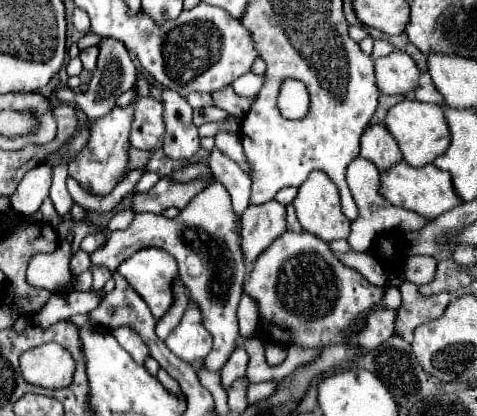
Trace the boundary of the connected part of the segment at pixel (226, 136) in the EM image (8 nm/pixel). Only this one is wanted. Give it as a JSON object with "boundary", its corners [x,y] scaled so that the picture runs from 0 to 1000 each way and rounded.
{"boundary":[[[455,317],[451,322],[451,351],[463,356],[476,375],[484,375],[509,409],[518,409],[518,389],[514,389],[514,375],[509,375],[501,327],[493,327],[484,317]]]}

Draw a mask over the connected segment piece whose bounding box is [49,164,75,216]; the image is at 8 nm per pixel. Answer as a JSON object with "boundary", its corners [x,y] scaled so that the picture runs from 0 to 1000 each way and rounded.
{"boundary":[[[136,394],[115,399],[111,447],[107,447],[103,476],[107,476],[115,505],[119,505],[128,519],[145,519],[145,510],[149,510],[149,500],[153,500],[153,490],[157,490],[153,476],[149,476],[149,466],[140,462],[140,442],[136,442],[140,423],[145,423],[145,418],[140,418],[140,399],[136,399]]]}

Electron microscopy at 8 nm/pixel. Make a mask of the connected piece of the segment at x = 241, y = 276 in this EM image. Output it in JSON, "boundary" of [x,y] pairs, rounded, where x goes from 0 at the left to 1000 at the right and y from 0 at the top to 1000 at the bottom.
{"boundary":[[[459,438],[434,442],[363,529],[346,524],[342,514],[283,514],[279,534],[262,553],[233,558],[224,567],[224,582],[212,601],[191,611],[195,639],[224,639],[233,654],[245,649],[245,639],[266,625],[287,601],[325,591],[342,596],[379,635],[388,630],[388,615],[396,606],[409,606],[421,630],[434,644],[434,659],[421,659],[413,668],[396,659],[379,659],[379,678],[396,702],[400,726],[409,726],[426,760],[426,784],[447,808],[447,837],[438,856],[426,865],[426,885],[459,894],[468,875],[476,870],[480,851],[493,841],[501,817],[501,788],[497,788],[497,731],[509,707],[509,678],[518,663],[518,639],[509,630],[509,601],[501,591],[501,519],[488,510],[484,471],[476,466],[472,447]]]}

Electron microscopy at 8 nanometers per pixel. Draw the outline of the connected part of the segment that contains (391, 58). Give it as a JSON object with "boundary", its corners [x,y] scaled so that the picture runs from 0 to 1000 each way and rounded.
{"boundary":[[[824,120],[816,135],[786,144],[786,183],[803,226],[862,226],[878,163],[857,130]]]}

